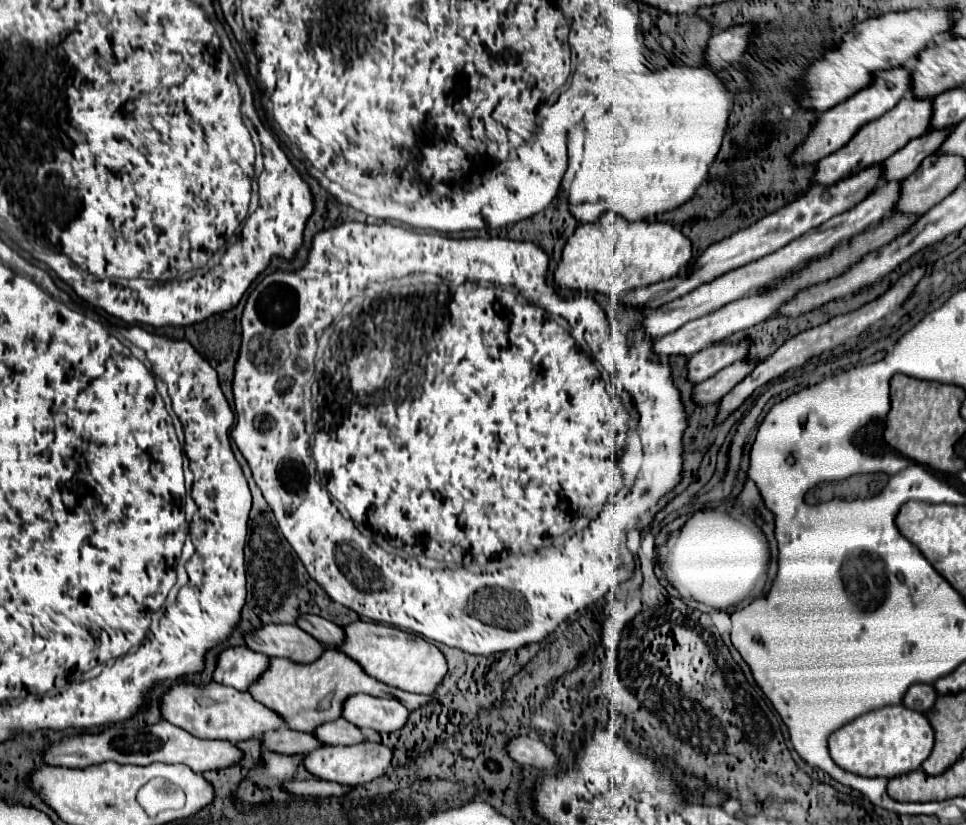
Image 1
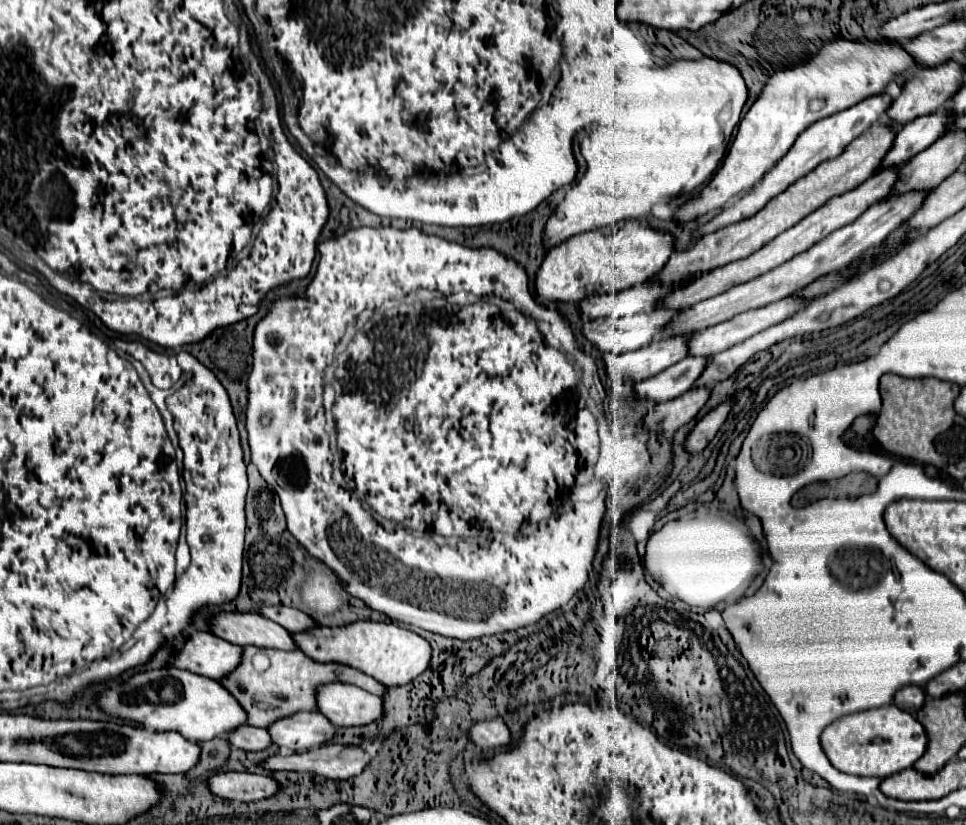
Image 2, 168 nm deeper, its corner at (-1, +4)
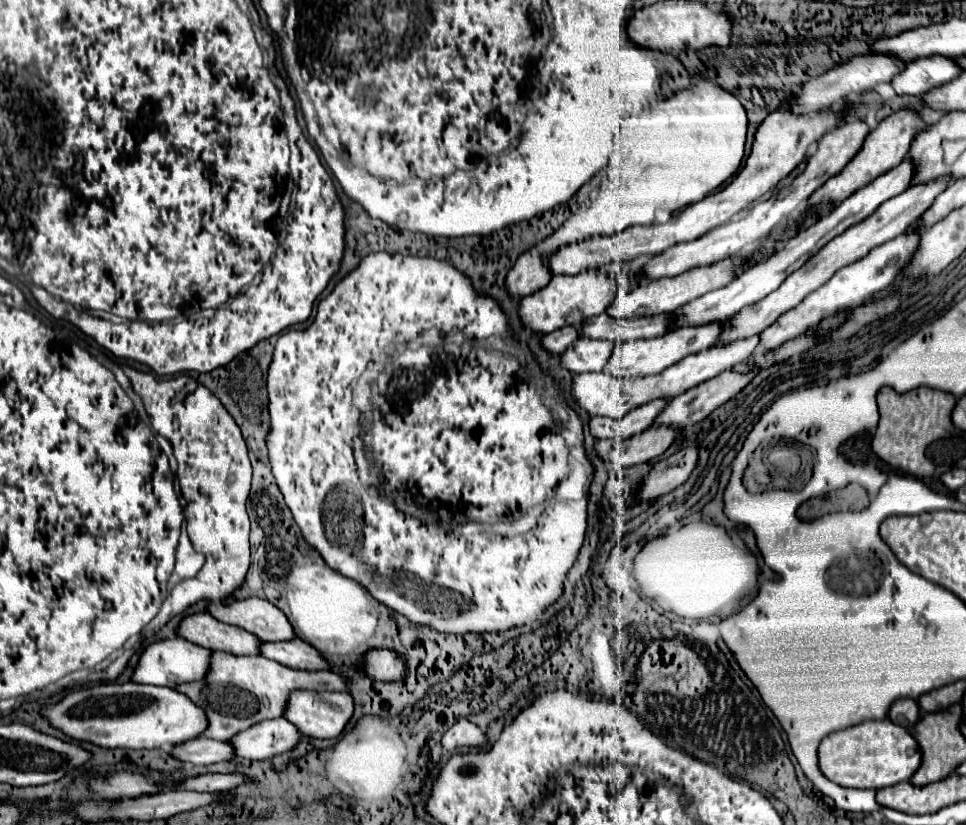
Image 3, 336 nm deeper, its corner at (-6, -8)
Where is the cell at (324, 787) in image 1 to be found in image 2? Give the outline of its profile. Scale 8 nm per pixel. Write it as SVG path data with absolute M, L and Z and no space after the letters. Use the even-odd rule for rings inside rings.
M220 772L208 778L206 788L228 802L256 802L274 796L280 784L264 774Z

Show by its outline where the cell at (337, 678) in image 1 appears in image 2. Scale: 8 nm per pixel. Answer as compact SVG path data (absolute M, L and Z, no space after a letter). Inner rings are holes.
M242 646L242 662L238 668L234 668L228 676L218 680L244 708L246 712L246 724L248 726L266 726L270 720L278 720L282 716L290 716L300 710L314 710L316 712L316 700L314 700L314 688L330 682L346 682L354 684L370 694L382 696L382 684L368 674L354 670L344 664L320 664L314 660L308 660L300 650L284 652L284 650L270 650L270 648L258 648L258 646ZM254 654L266 654L270 660L270 666L264 672L258 672L252 666Z

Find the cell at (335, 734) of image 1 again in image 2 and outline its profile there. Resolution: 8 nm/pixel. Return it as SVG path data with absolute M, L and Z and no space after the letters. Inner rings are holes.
M296 712L266 726L272 744L286 752L306 752L318 748L334 736L334 724L320 712Z

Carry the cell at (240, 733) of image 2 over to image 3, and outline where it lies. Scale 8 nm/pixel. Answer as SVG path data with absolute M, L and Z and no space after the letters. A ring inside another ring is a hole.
M211 738L189 740L187 744L175 746L171 752L175 758L191 764L215 764L235 758L235 754L231 754L231 742L221 742Z

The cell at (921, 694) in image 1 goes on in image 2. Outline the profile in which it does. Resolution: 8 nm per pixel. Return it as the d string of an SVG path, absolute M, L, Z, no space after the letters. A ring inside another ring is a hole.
M904 686L894 694L894 704L904 712L910 712L912 716L918 712L918 708L922 708L924 700L926 692L922 686Z

